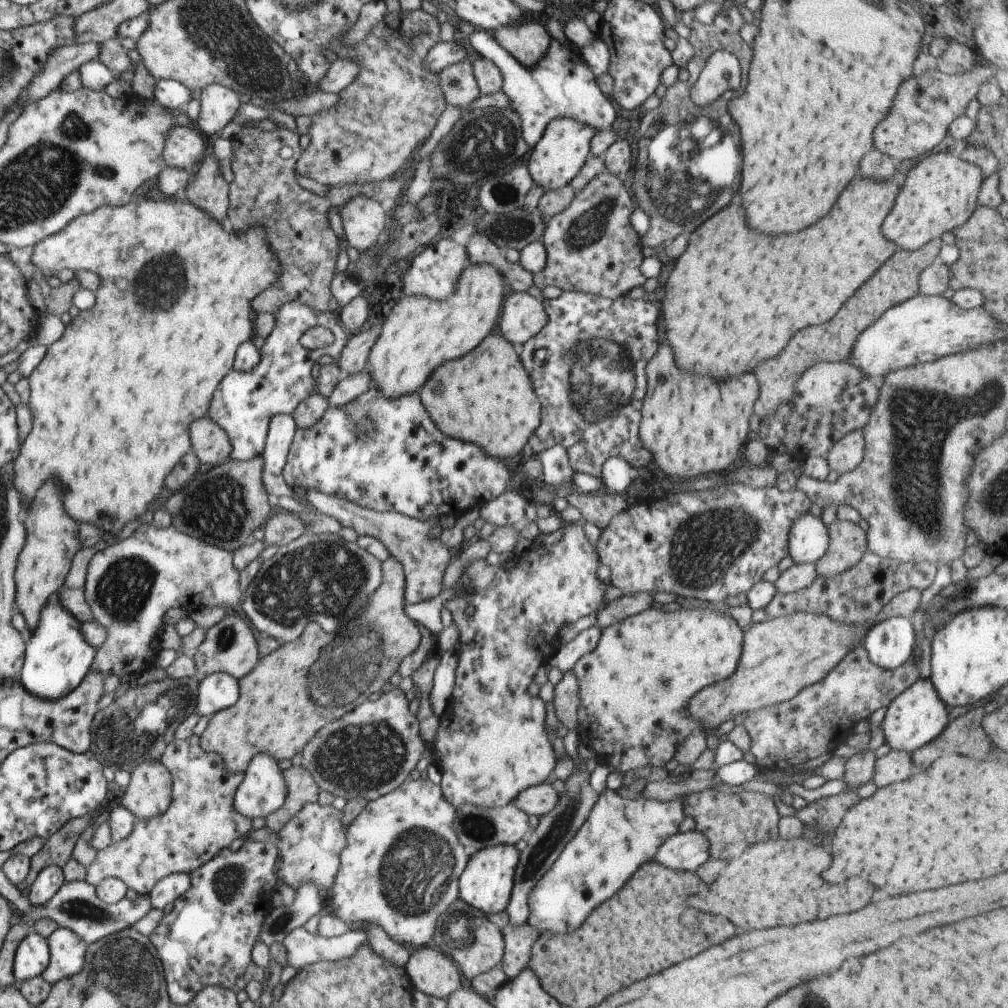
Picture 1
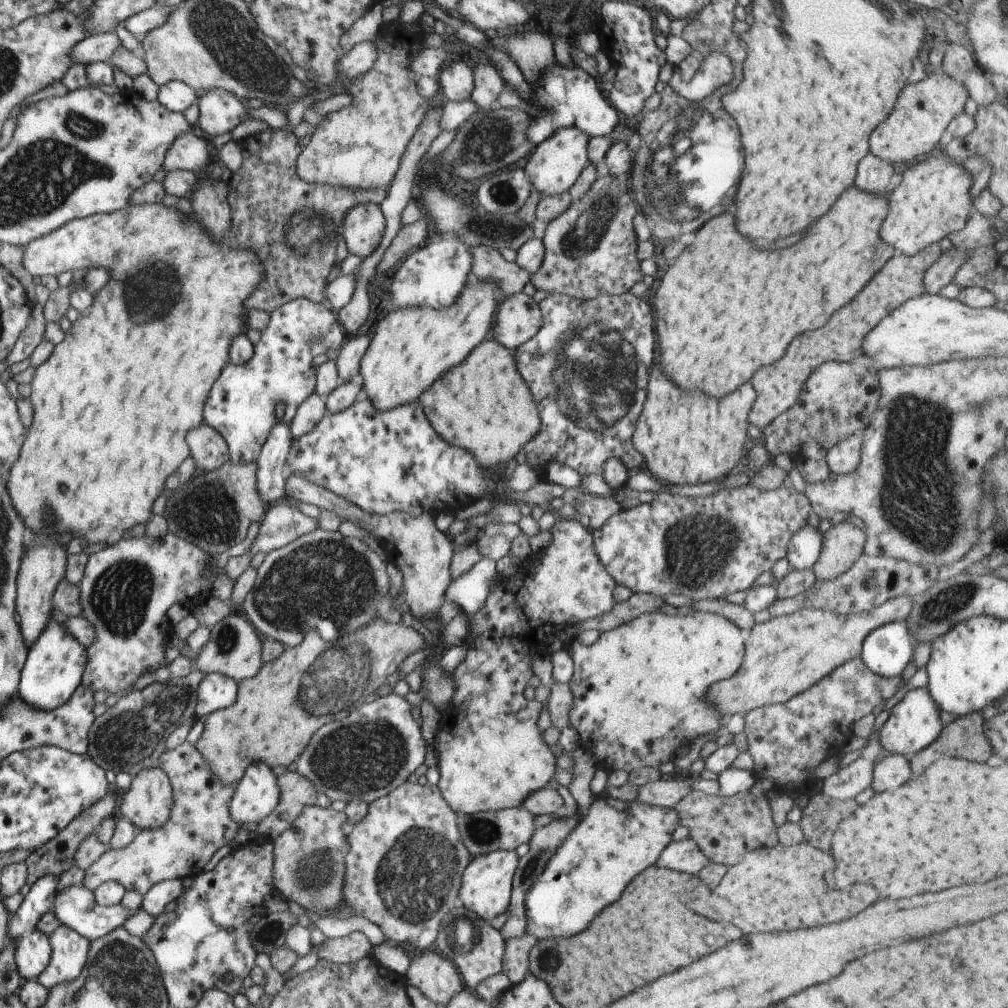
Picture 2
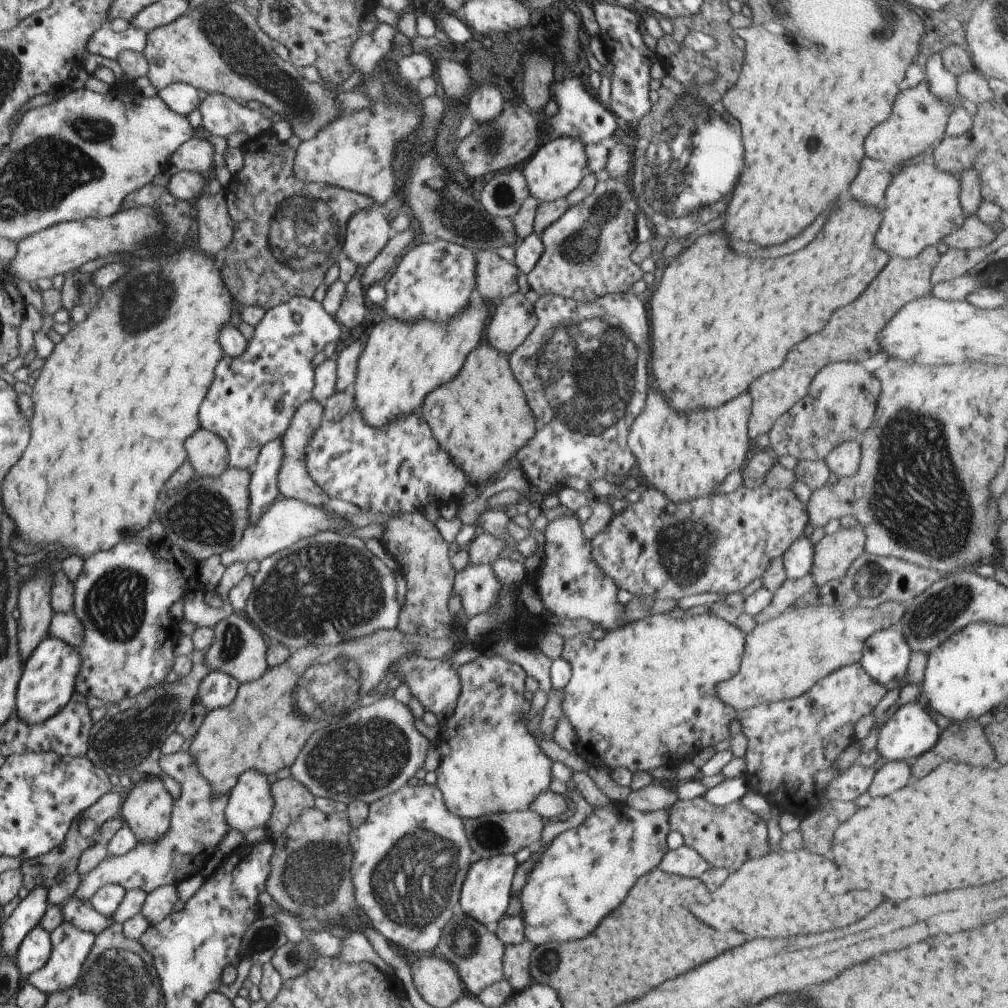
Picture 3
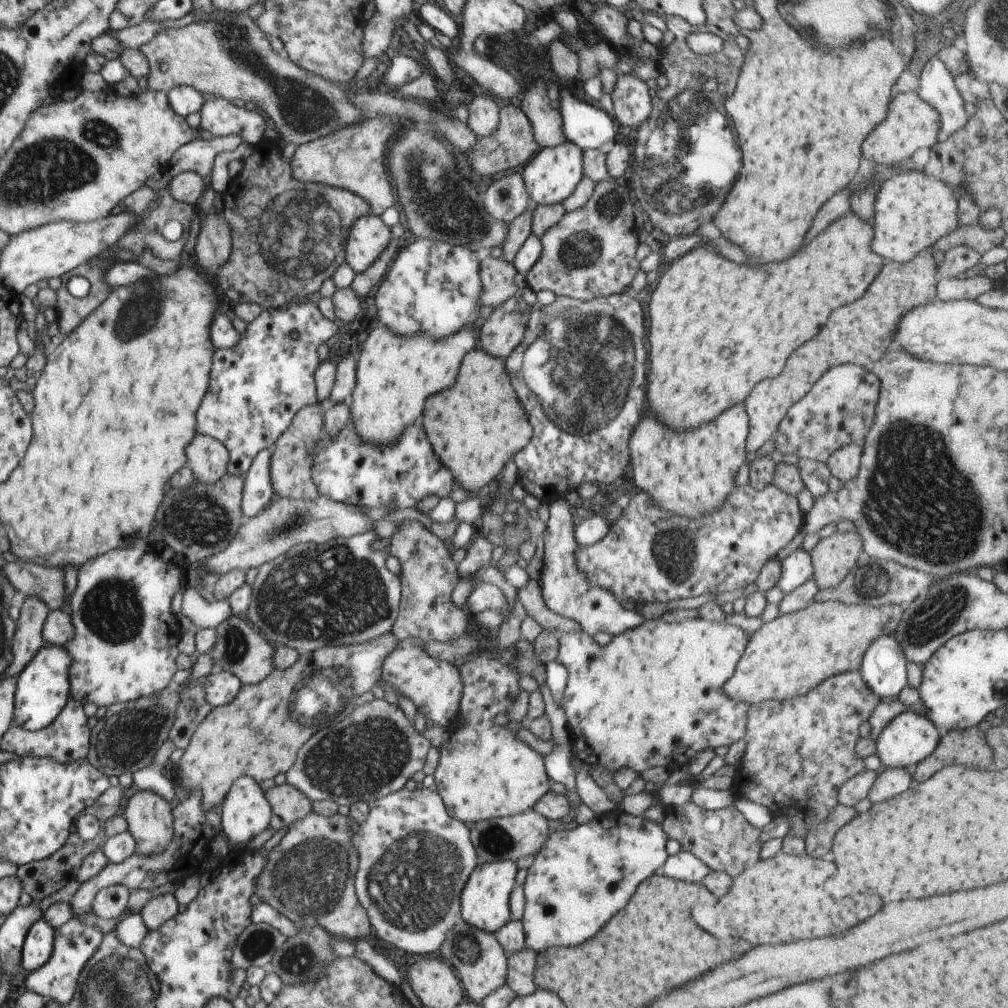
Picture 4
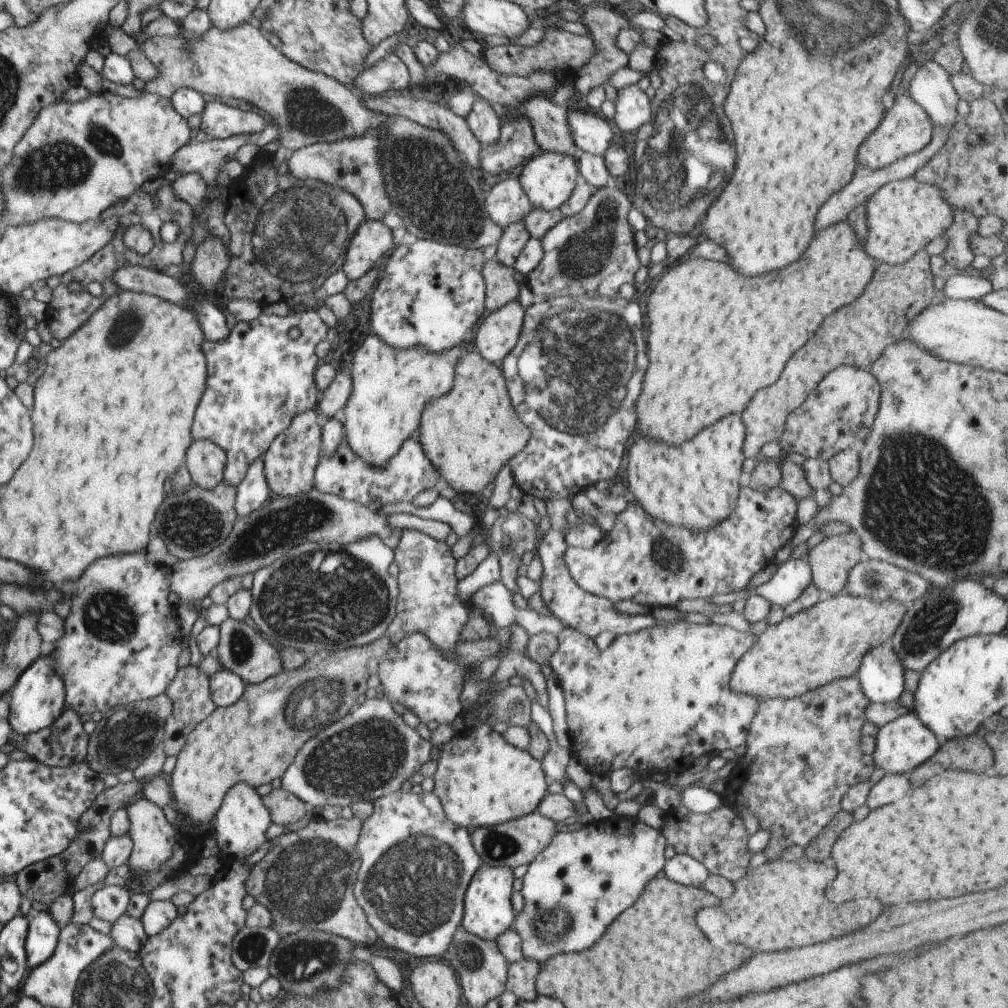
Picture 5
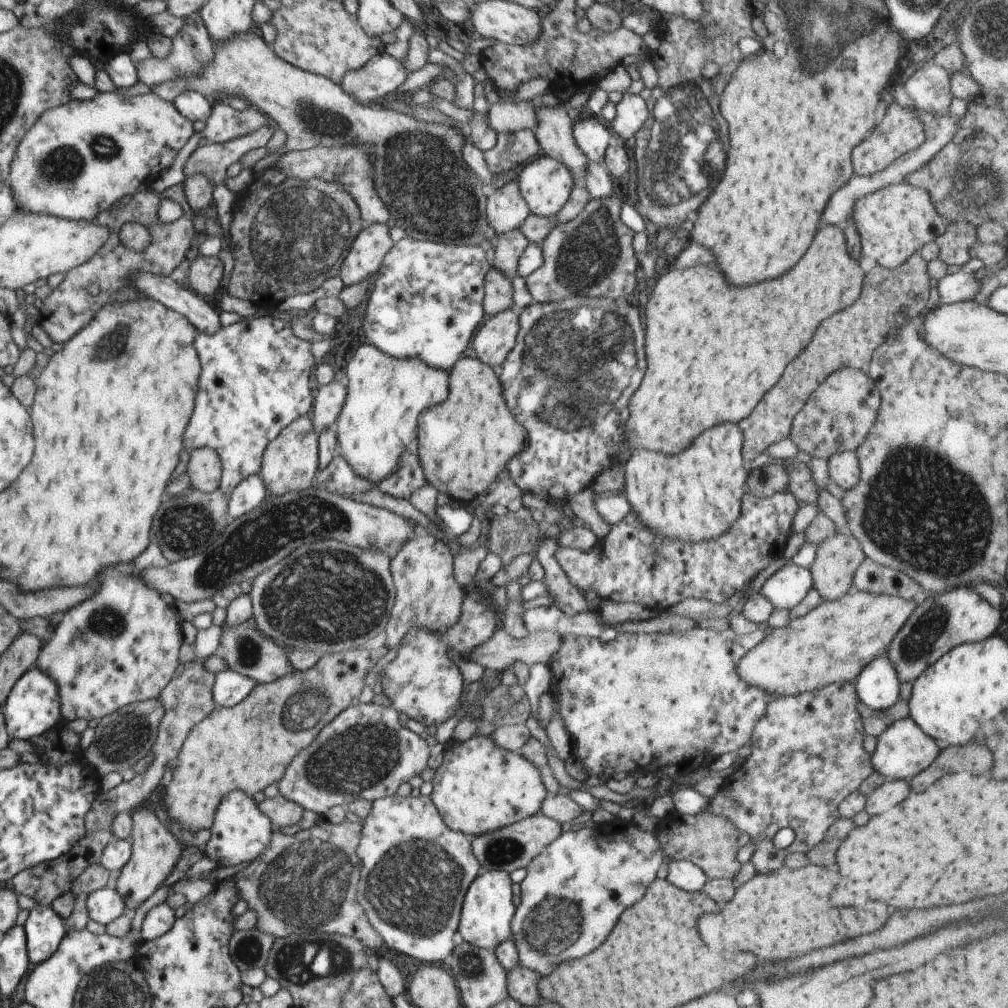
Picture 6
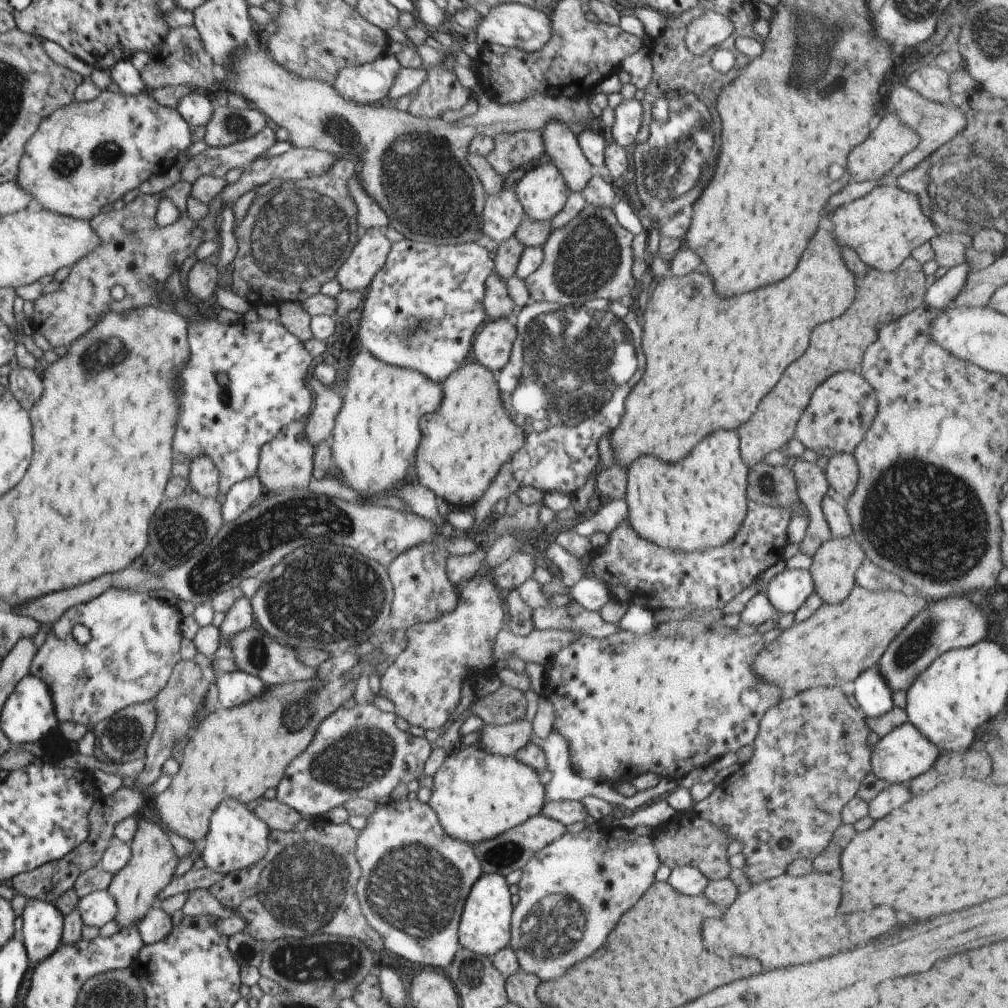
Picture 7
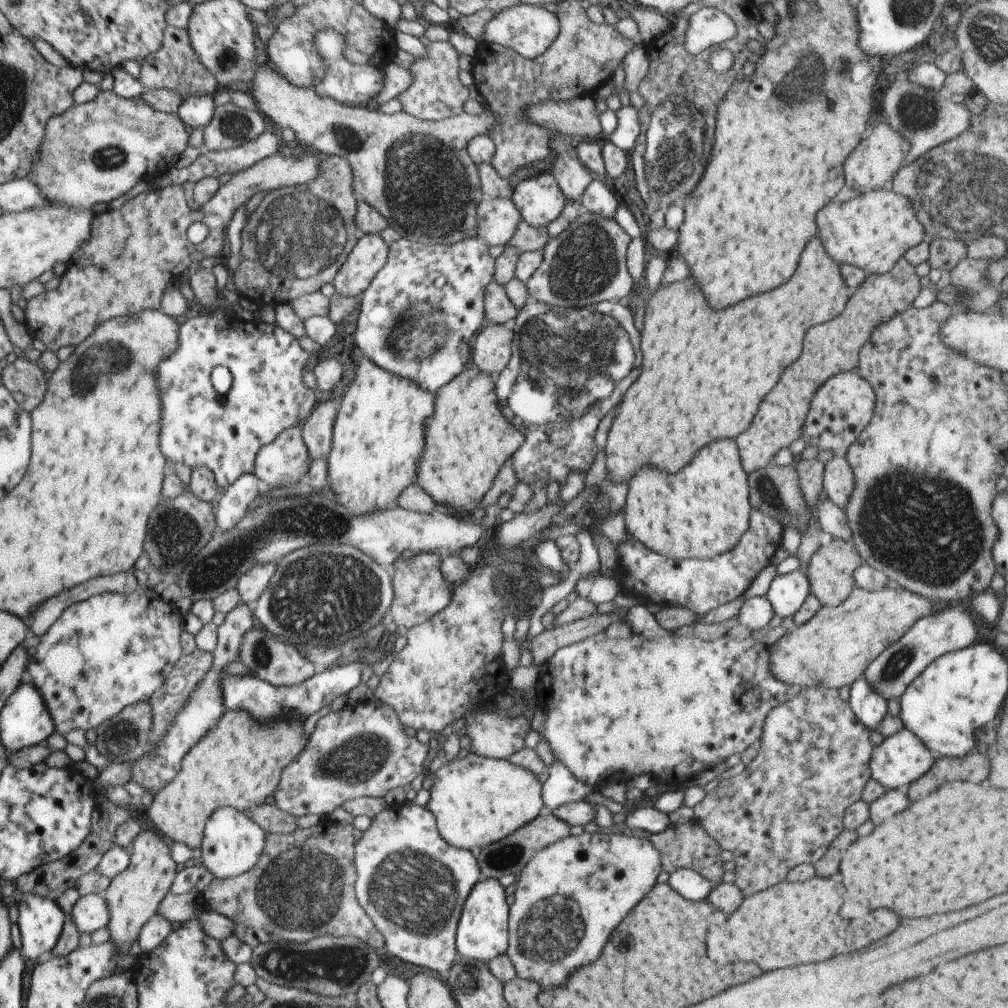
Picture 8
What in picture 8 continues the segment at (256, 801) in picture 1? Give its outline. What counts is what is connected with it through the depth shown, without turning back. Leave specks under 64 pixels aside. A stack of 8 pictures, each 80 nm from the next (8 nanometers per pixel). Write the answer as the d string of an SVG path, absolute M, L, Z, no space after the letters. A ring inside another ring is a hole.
M224 806L217 808L206 822L204 836L202 836L200 864L204 865L219 879L229 879L243 872L249 871L257 862L264 850L266 833L258 824L254 824L252 817L236 808Z

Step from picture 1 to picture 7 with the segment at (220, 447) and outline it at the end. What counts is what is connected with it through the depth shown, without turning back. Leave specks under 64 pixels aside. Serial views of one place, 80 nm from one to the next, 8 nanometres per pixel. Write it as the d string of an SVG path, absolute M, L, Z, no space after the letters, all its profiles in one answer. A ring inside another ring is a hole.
M206 455L193 458L189 463L189 488L202 496L216 497L219 494L219 470Z

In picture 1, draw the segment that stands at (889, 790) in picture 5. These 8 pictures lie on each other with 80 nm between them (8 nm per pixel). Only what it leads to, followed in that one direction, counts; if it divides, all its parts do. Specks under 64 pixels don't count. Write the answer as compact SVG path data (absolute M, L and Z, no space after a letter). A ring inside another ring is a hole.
M892 749L882 757L878 757L873 780L878 788L882 788L906 780L912 774L914 774L914 766L912 766L911 754L905 750Z

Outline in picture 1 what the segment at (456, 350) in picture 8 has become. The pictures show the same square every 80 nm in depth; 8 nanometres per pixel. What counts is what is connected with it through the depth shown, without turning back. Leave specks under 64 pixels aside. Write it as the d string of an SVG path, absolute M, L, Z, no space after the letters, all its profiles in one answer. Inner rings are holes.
M445 237L431 244L424 252L412 256L403 264L403 291L406 295L428 295L431 299L446 298L457 285L461 272L470 265L467 248Z

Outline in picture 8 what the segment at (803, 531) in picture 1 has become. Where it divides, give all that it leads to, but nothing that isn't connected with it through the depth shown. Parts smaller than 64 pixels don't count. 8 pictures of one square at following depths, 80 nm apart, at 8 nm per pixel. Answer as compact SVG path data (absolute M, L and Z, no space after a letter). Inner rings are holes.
M798 569L790 574L777 575L770 584L766 598L774 613L785 619L796 615L810 591L806 571Z

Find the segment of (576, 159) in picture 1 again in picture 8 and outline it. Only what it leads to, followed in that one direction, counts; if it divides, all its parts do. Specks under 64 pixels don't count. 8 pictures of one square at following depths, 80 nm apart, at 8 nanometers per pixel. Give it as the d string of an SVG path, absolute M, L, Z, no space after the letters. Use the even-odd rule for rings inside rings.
M550 172L520 182L511 198L521 220L534 228L547 228L561 216L567 200Z

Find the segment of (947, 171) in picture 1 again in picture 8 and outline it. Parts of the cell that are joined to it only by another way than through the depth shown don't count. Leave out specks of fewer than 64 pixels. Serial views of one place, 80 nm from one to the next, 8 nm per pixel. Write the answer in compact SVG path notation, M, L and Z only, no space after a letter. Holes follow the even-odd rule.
M890 187L873 193L858 194L854 200L844 204L830 202L818 212L816 222L826 252L838 264L862 268L867 275L890 272L910 248L924 241L925 236L910 200L896 194Z

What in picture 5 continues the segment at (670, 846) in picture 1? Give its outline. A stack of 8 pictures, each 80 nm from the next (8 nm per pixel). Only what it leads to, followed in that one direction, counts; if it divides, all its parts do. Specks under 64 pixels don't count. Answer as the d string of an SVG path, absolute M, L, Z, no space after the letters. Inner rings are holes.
M677 854L668 859L663 869L666 876L673 881L694 887L702 887L703 882L710 874L701 862L689 854Z

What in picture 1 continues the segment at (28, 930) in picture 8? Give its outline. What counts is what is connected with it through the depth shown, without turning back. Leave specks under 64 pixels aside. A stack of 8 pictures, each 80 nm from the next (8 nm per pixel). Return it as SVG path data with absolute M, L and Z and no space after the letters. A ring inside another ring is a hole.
M38 933L28 934L18 945L13 960L13 975L20 982L40 976L50 958L48 941Z

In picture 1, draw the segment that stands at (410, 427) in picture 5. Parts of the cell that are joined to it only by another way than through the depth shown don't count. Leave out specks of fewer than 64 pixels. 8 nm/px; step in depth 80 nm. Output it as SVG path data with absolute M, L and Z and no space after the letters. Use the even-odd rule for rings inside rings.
M472 263L461 272L455 289L446 298L436 300L428 295L405 294L390 311L380 328L377 342L369 352L366 369L371 374L372 385L376 385L386 398L418 392L442 362L468 354L492 332L508 292L505 276L494 265Z

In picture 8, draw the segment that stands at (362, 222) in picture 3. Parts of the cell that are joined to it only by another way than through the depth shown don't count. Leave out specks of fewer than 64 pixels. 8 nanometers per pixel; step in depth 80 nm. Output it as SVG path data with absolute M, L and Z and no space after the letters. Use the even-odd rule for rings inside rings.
M366 234L359 240L332 285L340 296L358 298L384 268L389 248L379 234Z

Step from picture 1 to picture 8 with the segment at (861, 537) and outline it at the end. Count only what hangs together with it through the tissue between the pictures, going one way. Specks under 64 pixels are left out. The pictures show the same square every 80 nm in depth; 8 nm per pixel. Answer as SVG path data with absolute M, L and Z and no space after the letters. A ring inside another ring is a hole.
M833 539L828 546L821 548L812 556L806 568L810 593L818 598L822 607L836 608L846 600L856 587L854 572L863 564L858 550L852 541Z

